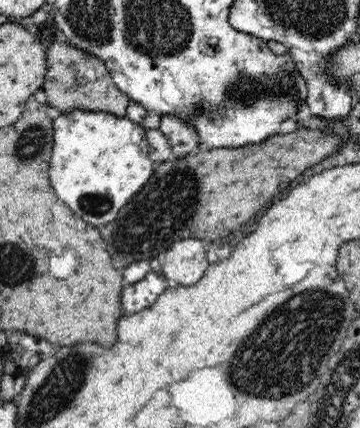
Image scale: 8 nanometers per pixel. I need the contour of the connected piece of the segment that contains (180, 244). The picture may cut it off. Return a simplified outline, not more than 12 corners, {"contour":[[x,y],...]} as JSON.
{"contour":[[200,238],[182,239],[161,255],[170,286],[196,284],[210,262]]}

